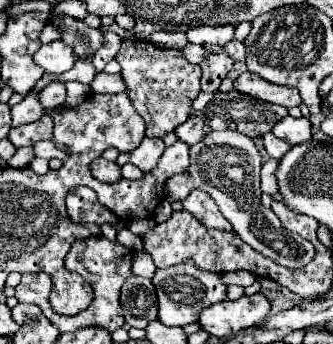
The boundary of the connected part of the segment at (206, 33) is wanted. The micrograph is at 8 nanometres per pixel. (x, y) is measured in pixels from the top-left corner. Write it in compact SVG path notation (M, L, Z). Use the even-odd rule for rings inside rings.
M231 24L217 26L199 26L192 28L190 32L186 32L188 42L192 44L220 44L224 46L226 42L230 42L234 36L234 26Z

